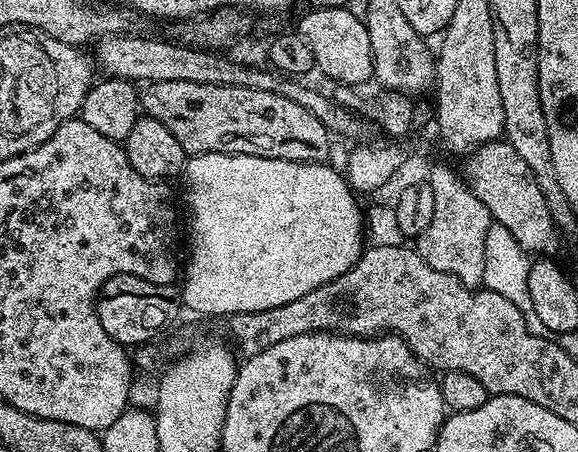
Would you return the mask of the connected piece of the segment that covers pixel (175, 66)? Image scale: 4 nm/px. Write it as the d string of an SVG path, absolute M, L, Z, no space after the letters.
M138 32L114 34L111 38L98 39L93 47L93 50L95 50L94 54L92 53L92 58L96 63L97 69L103 75L123 78L135 84L149 84L151 82L163 82L164 80L188 80L188 84L243 86L244 88L256 88L260 92L272 92L273 94L284 96L288 100L296 100L296 104L300 104L300 108L308 108L308 112L312 112L312 116L316 116L316 120L320 120L320 124L324 124L324 128L330 131L331 135L338 136L338 134L343 134L346 138L358 138L362 134L364 122L361 117L349 110L349 108L333 102L327 96L320 96L319 92L304 88L304 85L298 82L297 77L280 74L273 68L261 70L258 66L245 66L244 63L237 62L234 58L229 58L229 53L226 52L197 50L191 46L182 46L178 42L171 42L165 37L162 38L141 38Z

